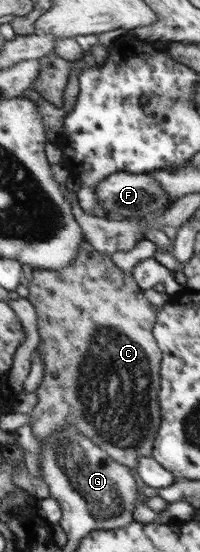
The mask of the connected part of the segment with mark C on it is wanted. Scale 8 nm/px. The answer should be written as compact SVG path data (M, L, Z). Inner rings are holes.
M89 243L82 246L71 265L55 271L33 271L33 281L27 286L27 299L36 310L41 341L32 354L39 352L43 358L43 377L36 389L38 402L29 413L29 423L41 443L51 434L63 434L67 423L75 424L79 433L89 438L94 446L134 471L140 458L152 457L158 438L162 353L153 335L157 306L143 297L135 279L123 277L131 275L123 273L109 254L96 251Z

